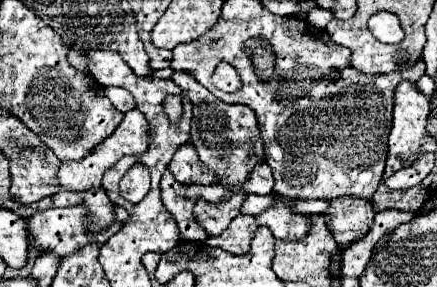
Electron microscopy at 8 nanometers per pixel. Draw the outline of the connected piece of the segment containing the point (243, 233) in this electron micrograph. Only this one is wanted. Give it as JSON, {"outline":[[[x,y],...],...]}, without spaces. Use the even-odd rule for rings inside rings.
{"outline":[[[237,215],[231,221],[231,225],[227,227],[227,231],[223,231],[223,235],[207,237],[205,243],[211,245],[211,247],[221,247],[221,249],[225,249],[229,253],[241,255],[241,253],[249,251],[251,235],[255,233],[255,229],[257,229],[255,217],[251,217],[251,215]]]}

